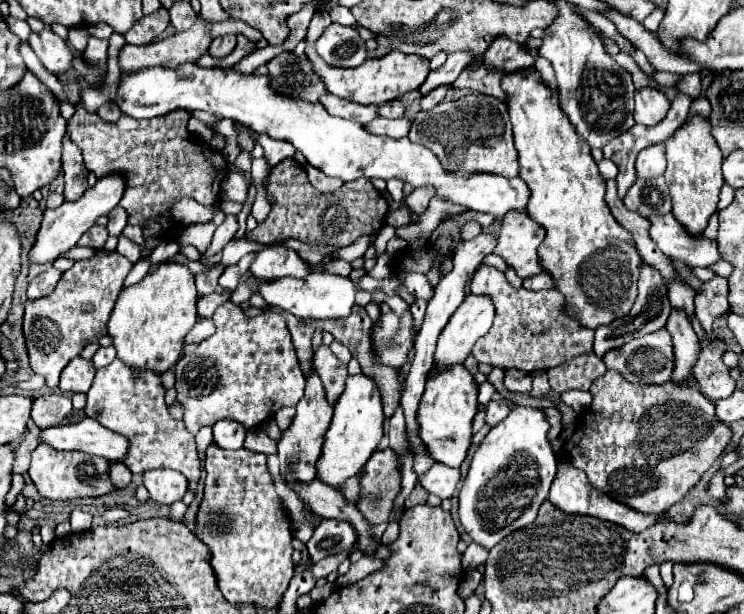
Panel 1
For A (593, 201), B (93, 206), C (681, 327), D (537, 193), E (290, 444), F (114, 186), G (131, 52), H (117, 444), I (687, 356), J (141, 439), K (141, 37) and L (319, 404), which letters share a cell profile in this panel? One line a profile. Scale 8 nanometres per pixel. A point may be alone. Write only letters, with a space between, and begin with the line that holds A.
A D
B F
C I
E L
G
H
J
K

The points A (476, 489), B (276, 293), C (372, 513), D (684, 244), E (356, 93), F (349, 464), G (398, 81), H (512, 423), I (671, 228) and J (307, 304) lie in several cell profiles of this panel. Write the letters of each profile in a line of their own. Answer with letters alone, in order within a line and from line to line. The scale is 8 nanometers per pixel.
A H
B J
C
D I
E G
F

